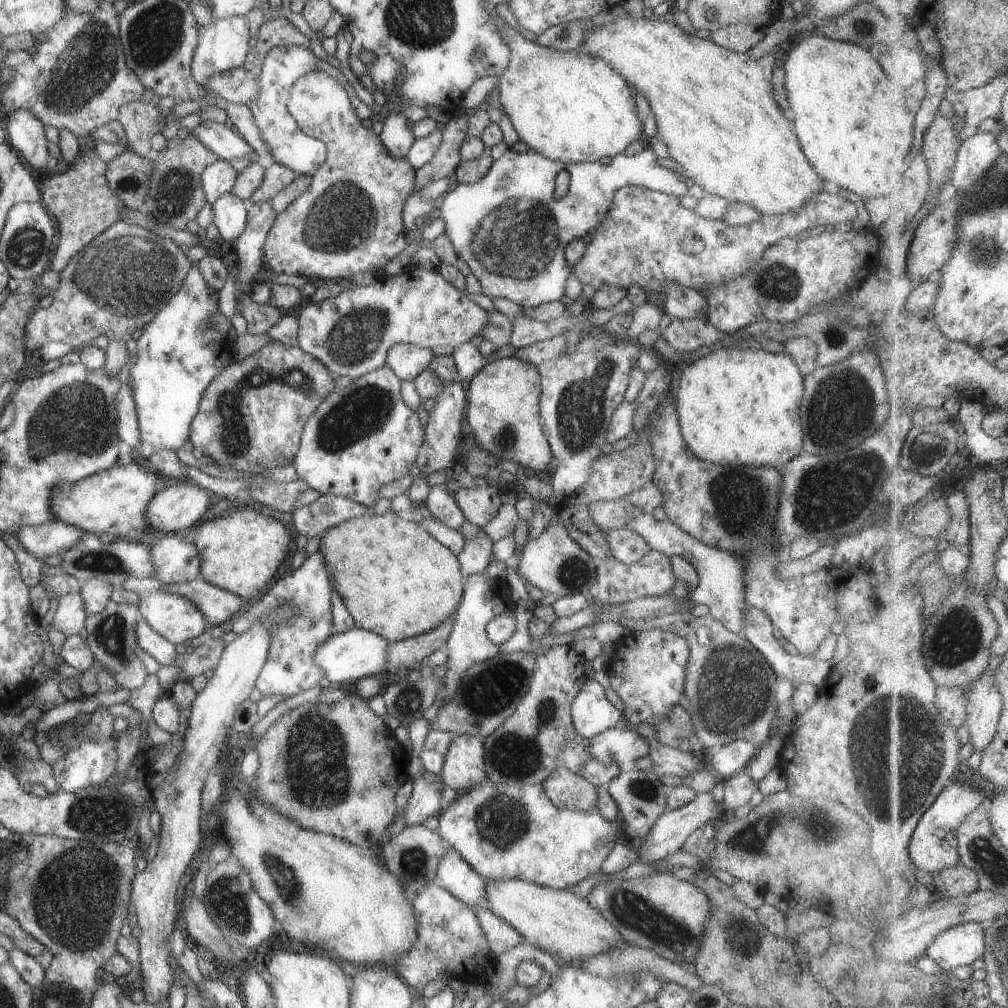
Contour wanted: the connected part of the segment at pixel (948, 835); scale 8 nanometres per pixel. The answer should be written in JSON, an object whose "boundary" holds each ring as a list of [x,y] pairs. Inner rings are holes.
{"boundary":[[[953,783],[939,794],[934,805],[921,817],[920,824],[915,829],[910,842],[911,860],[918,866],[922,877],[931,878],[960,865],[958,845],[958,829],[963,825],[965,818],[975,812],[979,806],[987,804],[987,794],[975,790],[967,784]]]}

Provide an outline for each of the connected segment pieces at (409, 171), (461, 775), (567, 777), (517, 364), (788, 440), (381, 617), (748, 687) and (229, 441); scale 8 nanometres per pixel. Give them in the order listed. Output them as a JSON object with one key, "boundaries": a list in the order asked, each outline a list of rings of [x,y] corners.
{"boundaries":[[[[310,71],[303,76],[299,76],[290,89],[289,98],[287,100],[287,112],[297,122],[297,127],[307,137],[319,140],[326,148],[326,156],[323,163],[310,175],[307,188],[297,196],[282,212],[276,214],[275,220],[271,224],[271,228],[265,236],[262,247],[263,263],[269,268],[280,274],[307,276],[307,278],[322,278],[327,282],[345,282],[349,276],[355,273],[364,273],[370,277],[378,268],[382,268],[389,260],[397,256],[407,246],[405,242],[406,231],[403,229],[401,206],[403,200],[407,198],[407,194],[411,192],[413,183],[414,169],[409,166],[409,162],[405,158],[393,158],[387,154],[387,150],[383,149],[379,138],[371,129],[361,126],[358,113],[354,112],[349,105],[346,91],[333,79],[325,74],[324,71]]],[[[463,733],[452,734],[449,748],[445,752],[443,766],[438,773],[439,778],[443,780],[443,784],[447,788],[453,788],[457,791],[457,795],[467,791],[469,788],[478,785],[487,780],[485,774],[485,765],[483,764],[483,743],[478,737],[466,735]]],[[[554,768],[540,785],[555,808],[586,813],[596,808],[597,787],[566,768]]],[[[513,356],[491,359],[468,380],[465,389],[466,403],[461,421],[463,434],[469,434],[480,449],[499,460],[525,466],[527,473],[545,468],[552,454],[539,426],[540,384],[535,365]]],[[[735,345],[722,346],[689,364],[679,365],[674,409],[683,442],[697,458],[715,464],[780,468],[802,450],[798,417],[802,378],[791,357],[784,352],[769,354],[761,349],[742,350]]],[[[390,510],[381,516],[371,513],[369,516],[349,518],[325,530],[321,534],[319,552],[325,560],[326,575],[331,574],[331,586],[340,596],[355,627],[377,634],[387,643],[413,638],[441,624],[453,614],[464,589],[464,578],[453,552],[438,544],[408,517]]],[[[663,613],[643,624],[643,628],[651,628],[651,626],[673,632],[686,640],[689,652],[684,668],[682,692],[689,704],[687,714],[692,724],[694,742],[710,750],[726,745],[735,739],[750,742],[756,750],[765,743],[767,737],[773,732],[777,717],[777,702],[774,699],[777,678],[763,655],[739,634],[727,630],[709,615],[693,617],[685,613]]],[[[271,341],[242,360],[233,360],[209,382],[201,394],[197,413],[189,424],[187,440],[197,456],[205,454],[225,470],[245,472],[253,466],[273,469],[291,465],[299,445],[299,432],[319,406],[321,398],[326,398],[334,390],[333,379],[321,362],[315,361],[297,346]]]]}

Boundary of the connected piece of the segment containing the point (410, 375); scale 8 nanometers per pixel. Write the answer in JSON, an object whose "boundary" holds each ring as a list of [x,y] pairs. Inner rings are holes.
{"boundary":[[[397,343],[387,352],[385,367],[391,370],[399,381],[412,381],[421,370],[425,370],[431,358],[433,358],[431,349],[408,343]]]}

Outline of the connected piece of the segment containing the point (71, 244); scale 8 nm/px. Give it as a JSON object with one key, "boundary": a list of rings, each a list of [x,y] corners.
{"boundary":[[[82,143],[74,163],[59,175],[44,177],[43,184],[39,186],[39,202],[44,210],[55,218],[54,223],[59,236],[48,265],[48,269],[55,273],[61,272],[87,242],[91,242],[95,236],[121,219],[123,204],[107,187],[105,164],[93,149],[87,151]]]}

